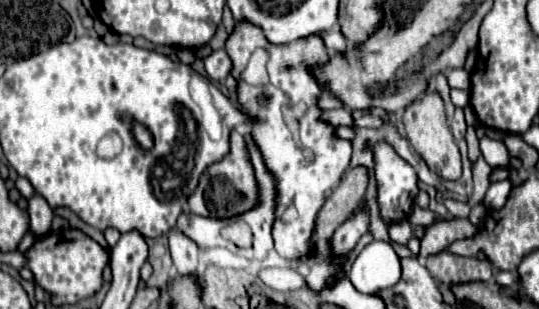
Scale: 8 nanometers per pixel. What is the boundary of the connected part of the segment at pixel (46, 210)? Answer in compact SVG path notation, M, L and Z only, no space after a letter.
M33 194L29 198L29 220L31 220L31 230L37 234L37 236L43 236L51 230L51 220L53 220L53 210L49 208L49 204L45 202L43 196L39 194Z

